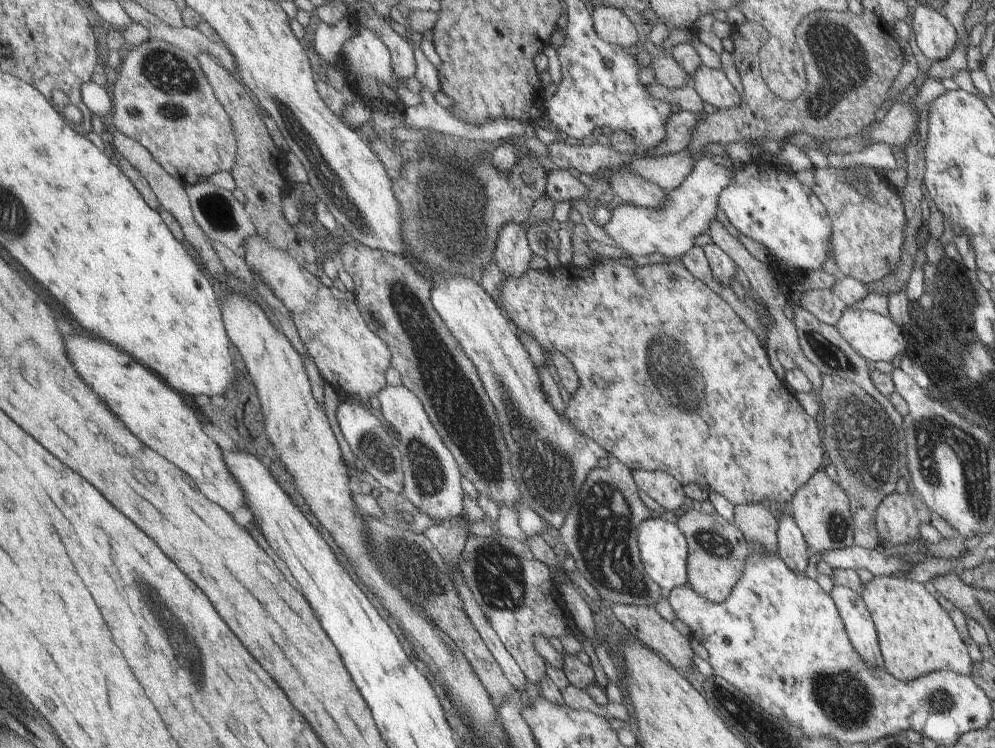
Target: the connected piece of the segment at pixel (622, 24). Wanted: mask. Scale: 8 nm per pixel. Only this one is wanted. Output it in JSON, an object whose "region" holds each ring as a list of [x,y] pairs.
{"region":[[[597,6],[593,10],[592,23],[596,34],[604,42],[623,46],[627,49],[633,44],[637,44],[637,33],[633,24],[621,10],[613,8],[613,6]]]}

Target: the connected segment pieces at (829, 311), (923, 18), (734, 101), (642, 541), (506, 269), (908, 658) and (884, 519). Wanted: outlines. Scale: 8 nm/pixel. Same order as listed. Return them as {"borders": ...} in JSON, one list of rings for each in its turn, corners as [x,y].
{"borders":[[[[829,288],[802,291],[798,306],[810,312],[819,321],[833,326],[847,307]]],[[[919,2],[911,16],[913,38],[925,59],[931,61],[947,58],[956,44],[956,34],[950,21],[926,2]]],[[[701,66],[692,75],[692,87],[705,104],[721,111],[739,104],[739,96],[722,70]]],[[[659,515],[643,520],[636,531],[636,544],[643,572],[659,586],[664,594],[687,583],[685,580],[687,544],[675,524],[671,524],[667,520],[659,520]]],[[[509,222],[501,228],[496,241],[496,254],[493,254],[493,262],[505,276],[521,276],[529,269],[531,260],[524,226]]],[[[877,576],[863,586],[860,598],[871,612],[883,667],[893,678],[910,682],[913,678],[941,670],[971,674],[971,660],[965,644],[961,642],[947,612],[925,590],[924,584],[907,578]]],[[[893,492],[876,507],[876,530],[884,542],[893,546],[919,542],[918,526],[934,516],[914,493]]]]}

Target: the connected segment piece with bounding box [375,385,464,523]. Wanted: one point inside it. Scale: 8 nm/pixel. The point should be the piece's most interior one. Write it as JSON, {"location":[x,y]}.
{"location":[431,482]}

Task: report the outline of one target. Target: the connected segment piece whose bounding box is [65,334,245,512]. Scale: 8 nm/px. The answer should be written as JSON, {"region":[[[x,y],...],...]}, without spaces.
{"region":[[[73,334],[69,338],[65,336],[65,344],[69,346],[69,358],[73,358],[73,366],[77,366],[81,378],[85,378],[89,386],[93,386],[93,390],[97,390],[97,394],[101,394],[101,398],[125,418],[125,424],[137,434],[137,438],[145,438],[153,450],[165,454],[171,462],[177,462],[187,474],[193,474],[201,490],[205,490],[205,496],[213,498],[219,506],[225,506],[225,510],[229,508],[231,512],[245,506],[245,494],[223,464],[225,460],[217,442],[205,434],[195,410],[185,404],[179,392],[171,390],[157,374],[111,342]]]}

